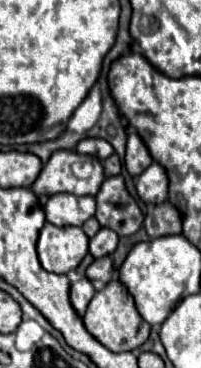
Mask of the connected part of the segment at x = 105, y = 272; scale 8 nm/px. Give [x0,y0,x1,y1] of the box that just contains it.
[85,257,113,281]

